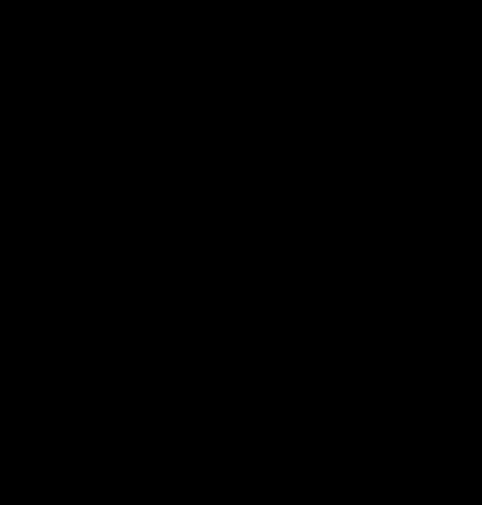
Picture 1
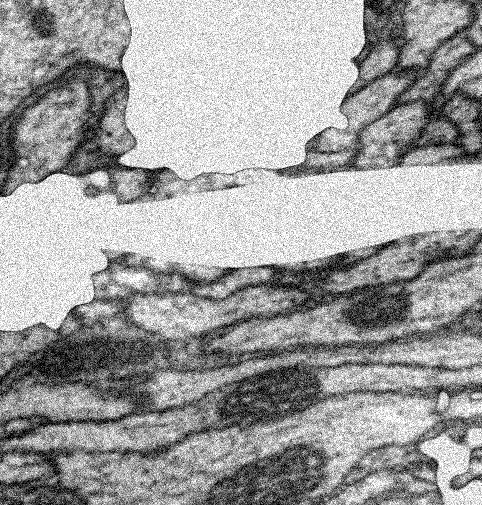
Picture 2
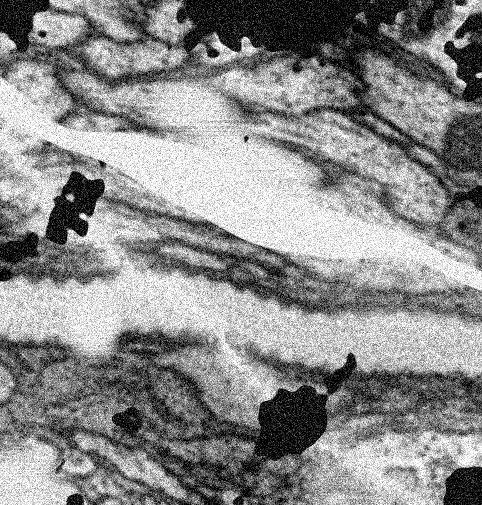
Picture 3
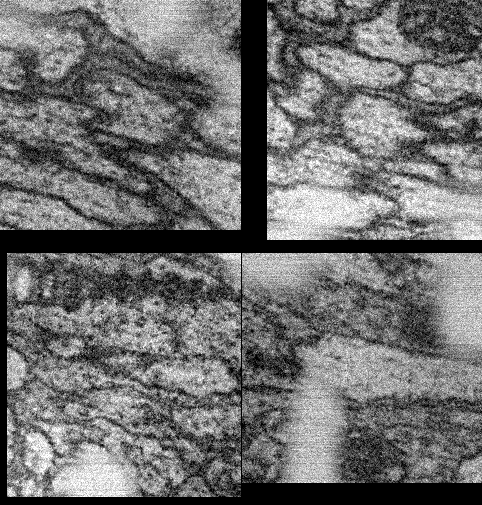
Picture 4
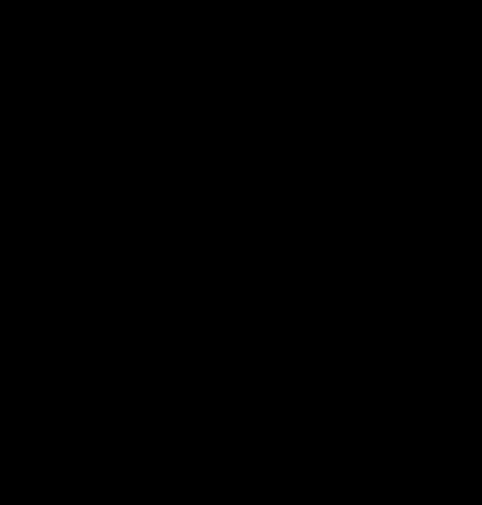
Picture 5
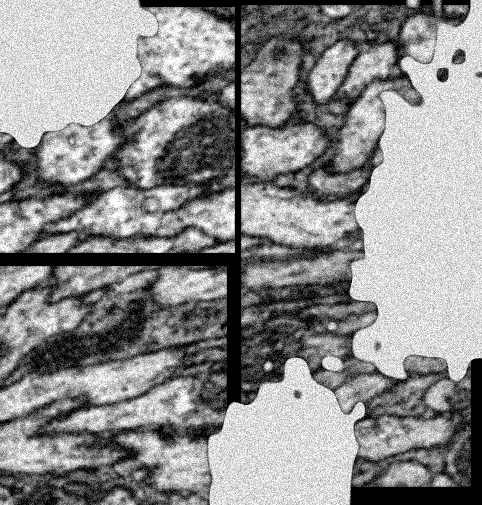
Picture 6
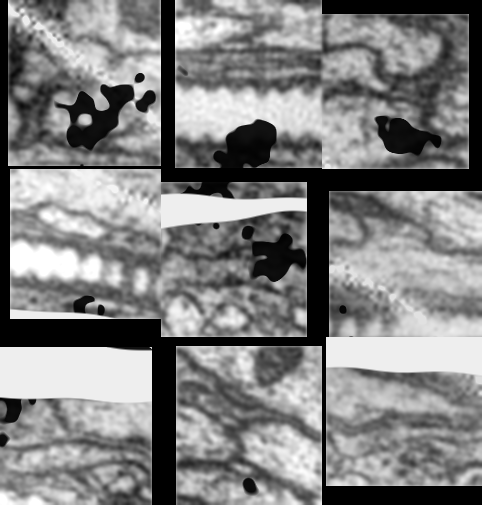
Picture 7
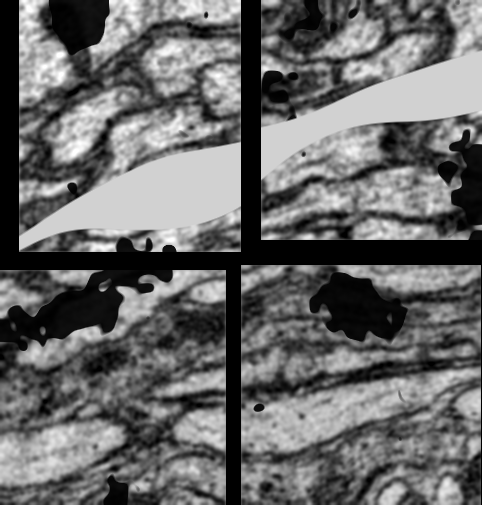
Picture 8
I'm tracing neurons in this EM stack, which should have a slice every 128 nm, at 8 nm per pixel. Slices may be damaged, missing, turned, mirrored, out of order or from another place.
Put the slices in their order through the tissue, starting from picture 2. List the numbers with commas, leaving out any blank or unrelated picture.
2, 6, 8, 4, 7, 3

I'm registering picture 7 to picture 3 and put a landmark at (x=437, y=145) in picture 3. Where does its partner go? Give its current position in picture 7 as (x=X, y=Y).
(x=290, y=476)

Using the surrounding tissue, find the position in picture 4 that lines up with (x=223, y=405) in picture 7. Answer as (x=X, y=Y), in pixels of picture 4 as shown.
(x=134, y=65)

